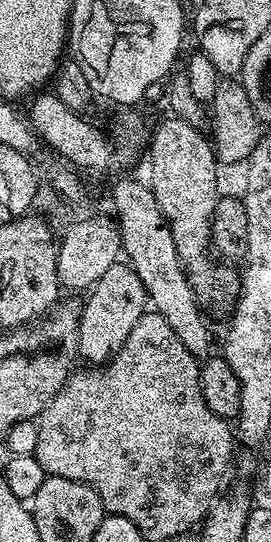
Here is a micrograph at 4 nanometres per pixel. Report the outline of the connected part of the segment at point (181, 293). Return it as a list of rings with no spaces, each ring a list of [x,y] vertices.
[[[127,178],[118,182],[113,194],[113,204],[122,253],[139,276],[139,280],[142,280],[150,305],[174,329],[175,336],[183,341],[183,346],[192,355],[199,360],[207,358],[211,352],[209,332],[200,314],[202,311],[198,299],[195,298],[189,279],[181,268],[174,237],[171,236],[169,226],[164,223],[162,210],[159,208],[158,201],[155,200],[153,191],[144,181]]]

